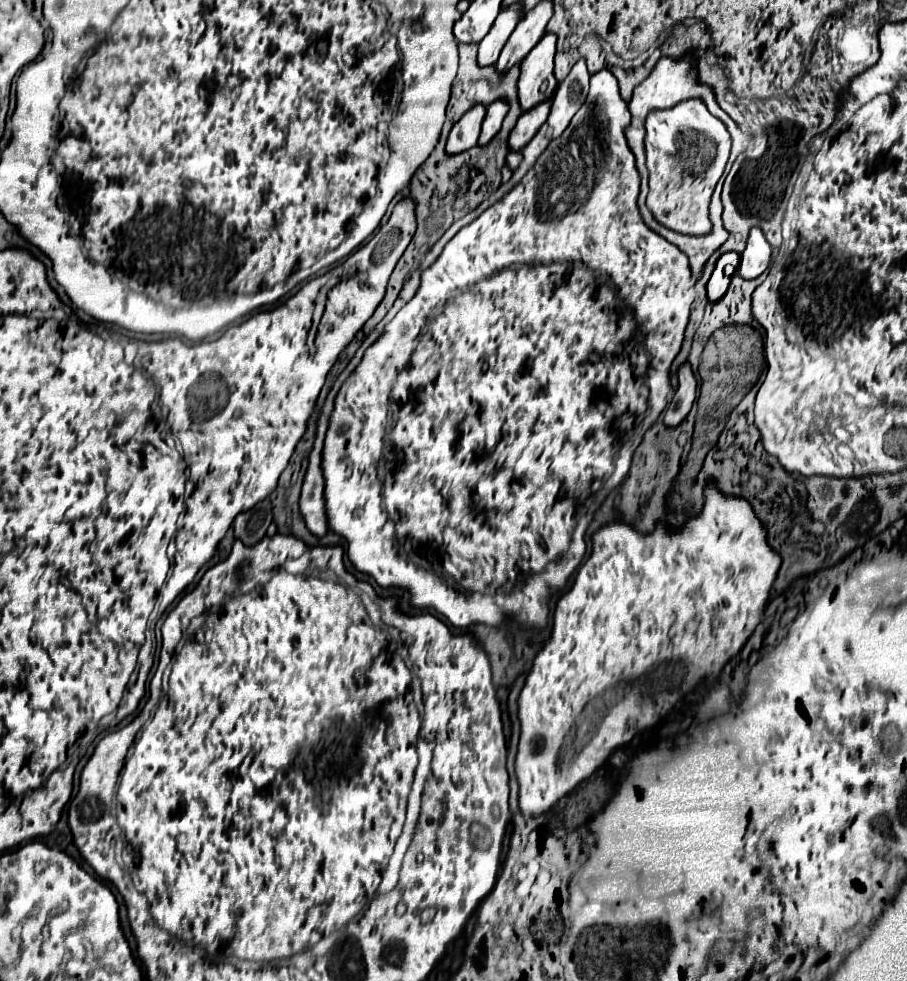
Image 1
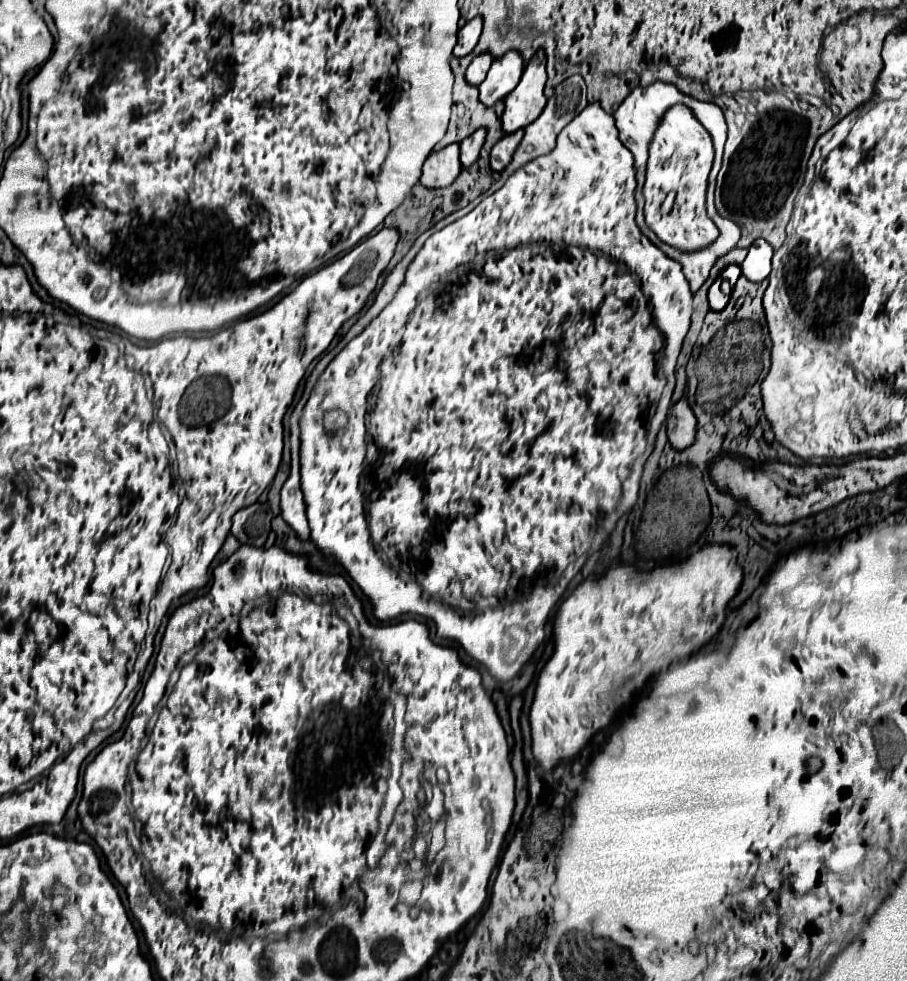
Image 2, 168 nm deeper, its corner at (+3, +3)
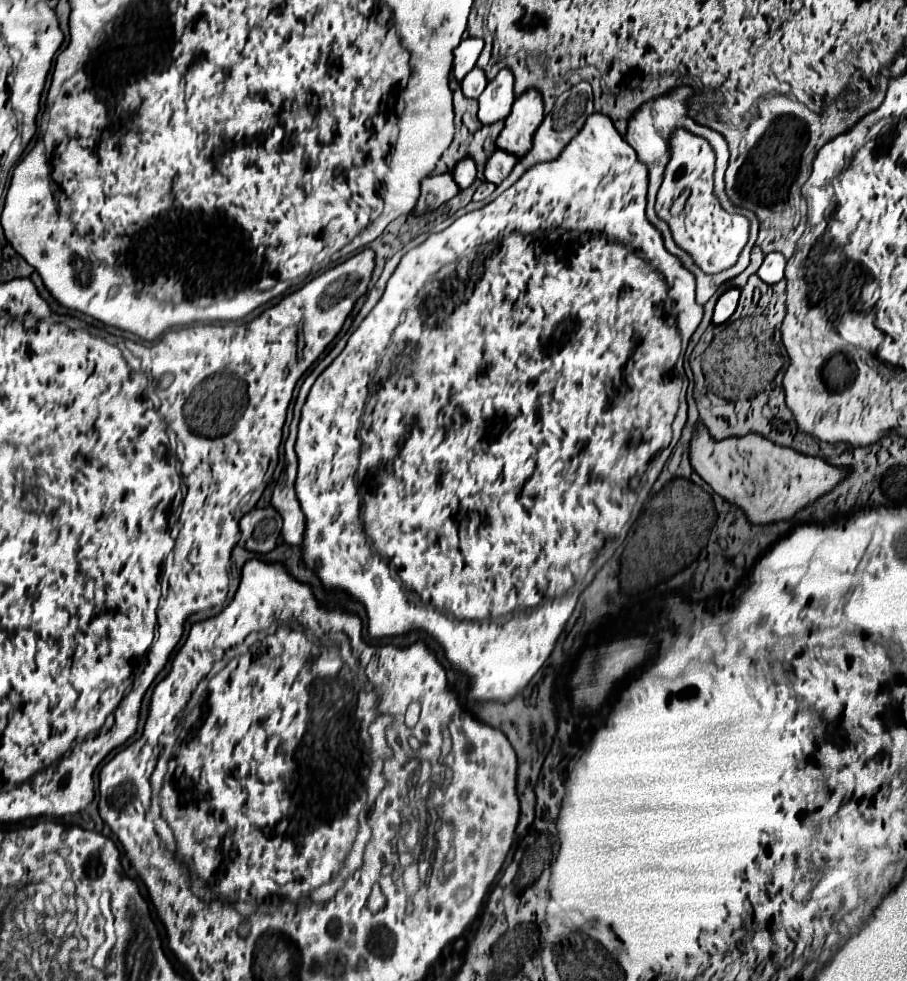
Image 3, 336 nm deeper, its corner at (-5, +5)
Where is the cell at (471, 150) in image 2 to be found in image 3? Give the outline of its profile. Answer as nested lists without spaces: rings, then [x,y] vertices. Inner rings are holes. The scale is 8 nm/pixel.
[[[465,156],[459,162],[459,166],[455,166],[455,170],[453,170],[453,178],[459,184],[459,188],[471,186],[471,182],[475,180],[475,174],[477,174],[477,166],[475,166],[475,160],[471,156]]]

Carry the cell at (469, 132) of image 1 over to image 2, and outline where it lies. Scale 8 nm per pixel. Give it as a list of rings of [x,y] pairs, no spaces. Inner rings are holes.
[[[451,144],[439,152],[431,152],[423,166],[423,176],[421,184],[427,190],[437,190],[437,188],[447,188],[455,178],[459,176],[461,166],[459,166],[459,144]]]

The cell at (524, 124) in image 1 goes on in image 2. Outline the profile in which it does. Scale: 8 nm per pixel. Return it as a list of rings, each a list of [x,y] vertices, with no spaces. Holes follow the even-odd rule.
[[[517,130],[517,132],[513,132],[513,134],[503,136],[503,138],[495,144],[495,148],[491,150],[491,170],[493,170],[493,172],[501,172],[501,170],[511,162],[513,154],[515,154],[519,142],[521,142],[521,138],[523,138],[523,130]]]

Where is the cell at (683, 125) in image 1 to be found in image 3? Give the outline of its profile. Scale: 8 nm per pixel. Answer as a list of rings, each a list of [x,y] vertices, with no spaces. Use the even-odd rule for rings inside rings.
[[[675,128],[669,138],[669,162],[663,174],[663,184],[657,194],[655,212],[661,220],[669,224],[675,244],[681,250],[685,250],[695,260],[695,264],[707,274],[717,274],[733,266],[749,238],[747,218],[739,214],[727,214],[719,206],[719,200],[713,194],[713,170],[715,170],[715,152],[711,144],[689,130]],[[685,188],[689,188],[689,198],[685,202],[683,212],[673,218],[669,212],[671,204]]]

